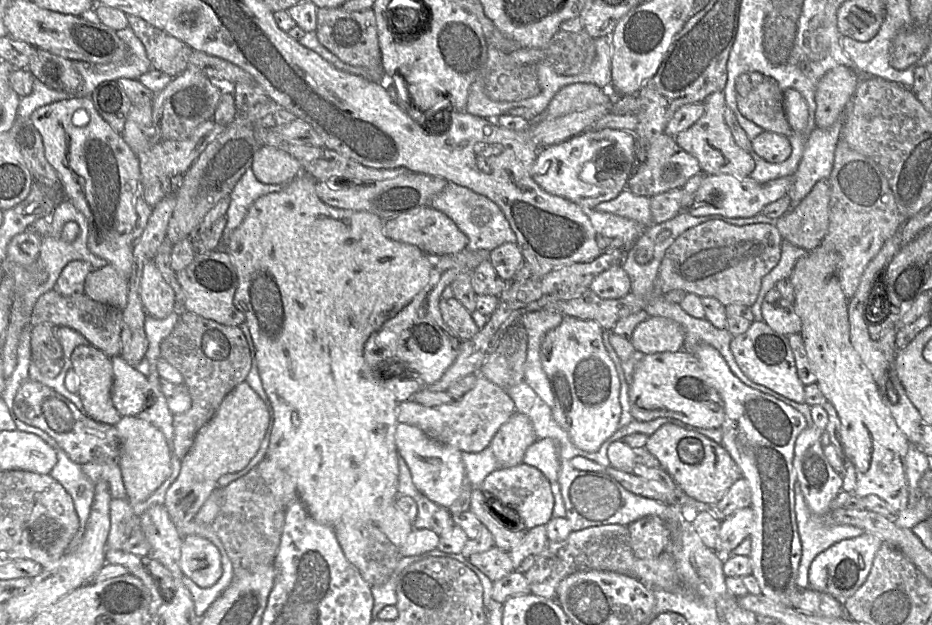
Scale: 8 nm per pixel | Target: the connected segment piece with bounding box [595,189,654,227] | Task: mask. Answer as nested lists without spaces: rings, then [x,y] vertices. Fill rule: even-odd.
[[[628,189],[623,190],[613,200],[601,202],[595,209],[631,219],[644,227],[650,227],[654,224],[650,209],[650,198],[637,196]]]

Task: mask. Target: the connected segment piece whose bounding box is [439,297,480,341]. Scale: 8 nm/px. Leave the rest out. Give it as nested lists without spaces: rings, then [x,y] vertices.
[[[442,299],[439,302],[444,322],[463,340],[472,338],[480,329],[471,313],[457,299]]]

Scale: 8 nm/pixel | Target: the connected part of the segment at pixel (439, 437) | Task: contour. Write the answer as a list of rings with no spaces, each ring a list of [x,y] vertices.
[[[477,373],[475,386],[462,395],[460,401],[438,406],[425,406],[408,399],[398,403],[397,421],[414,425],[429,438],[459,449],[476,453],[488,447],[498,429],[515,412],[515,404],[506,390]]]

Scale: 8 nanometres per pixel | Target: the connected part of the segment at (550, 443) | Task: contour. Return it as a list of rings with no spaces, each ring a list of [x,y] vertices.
[[[552,438],[536,439],[526,450],[523,463],[540,470],[550,481],[558,481],[560,461],[558,445]]]

